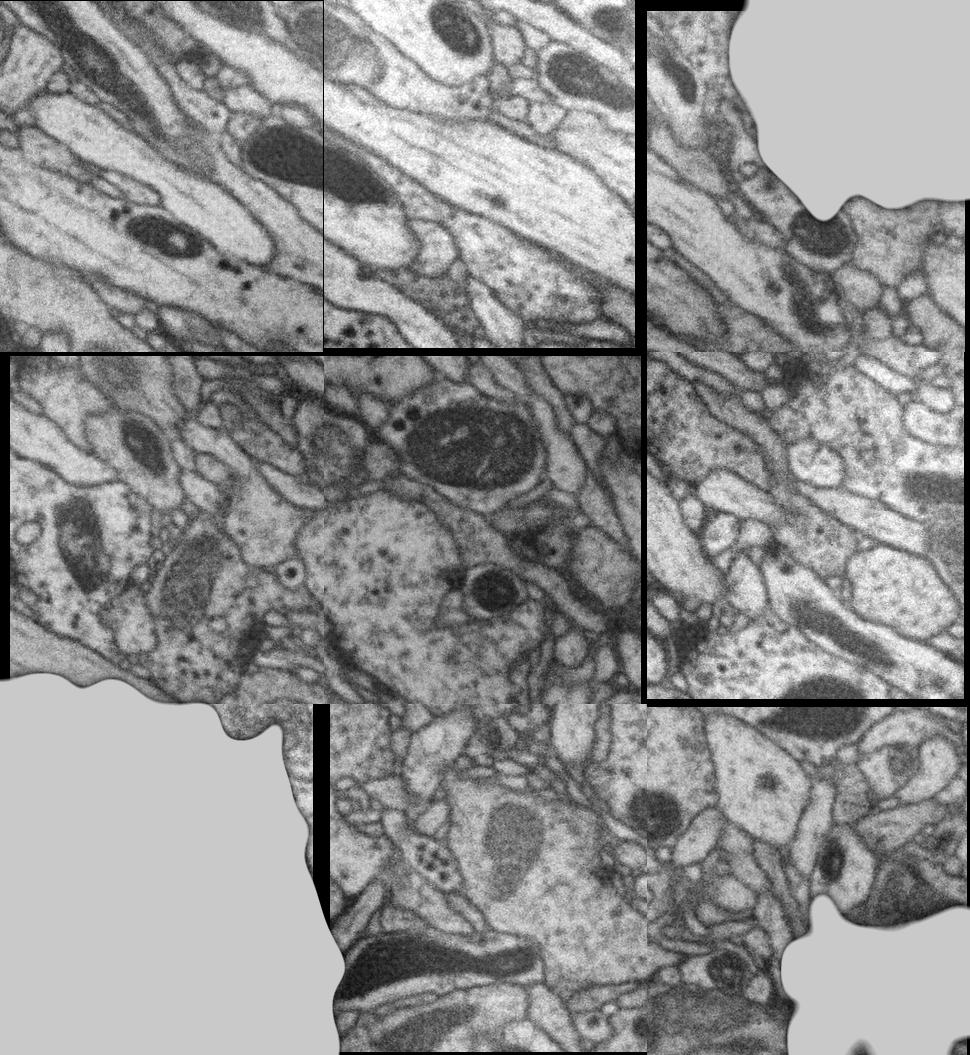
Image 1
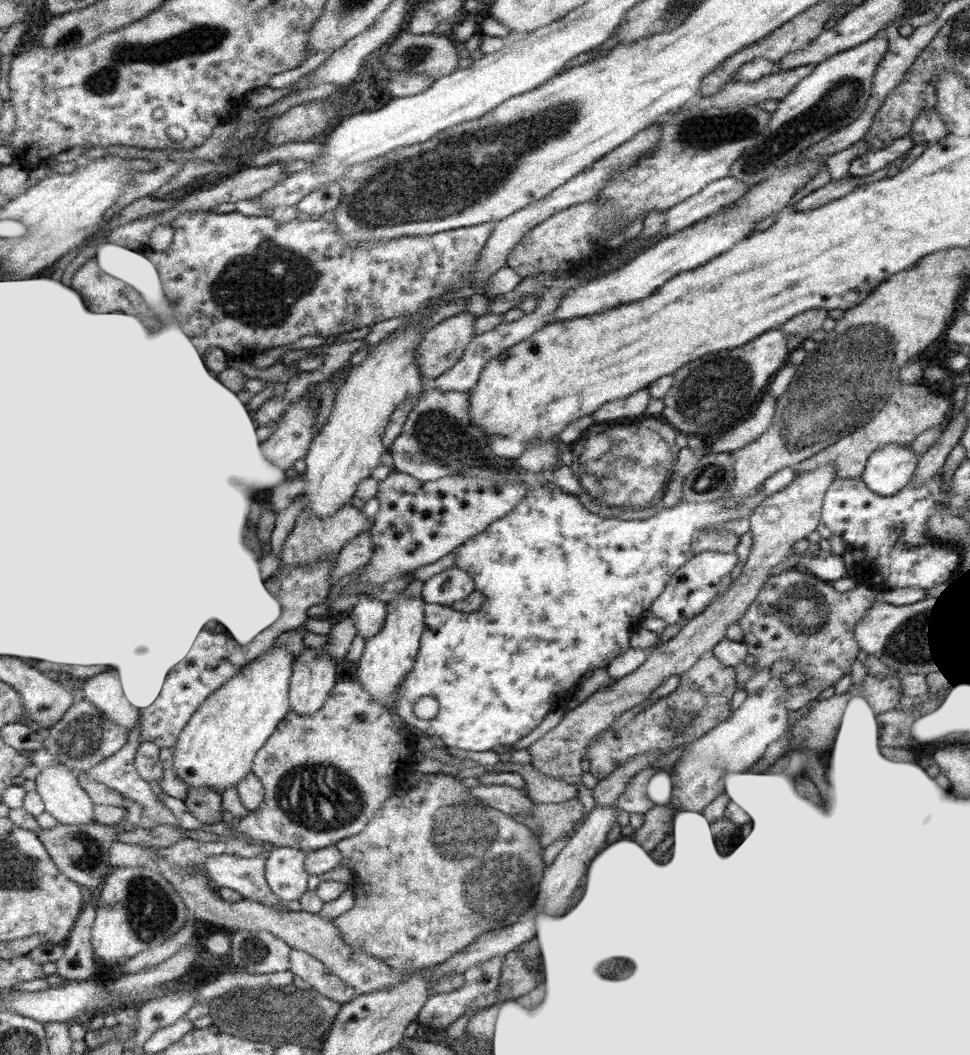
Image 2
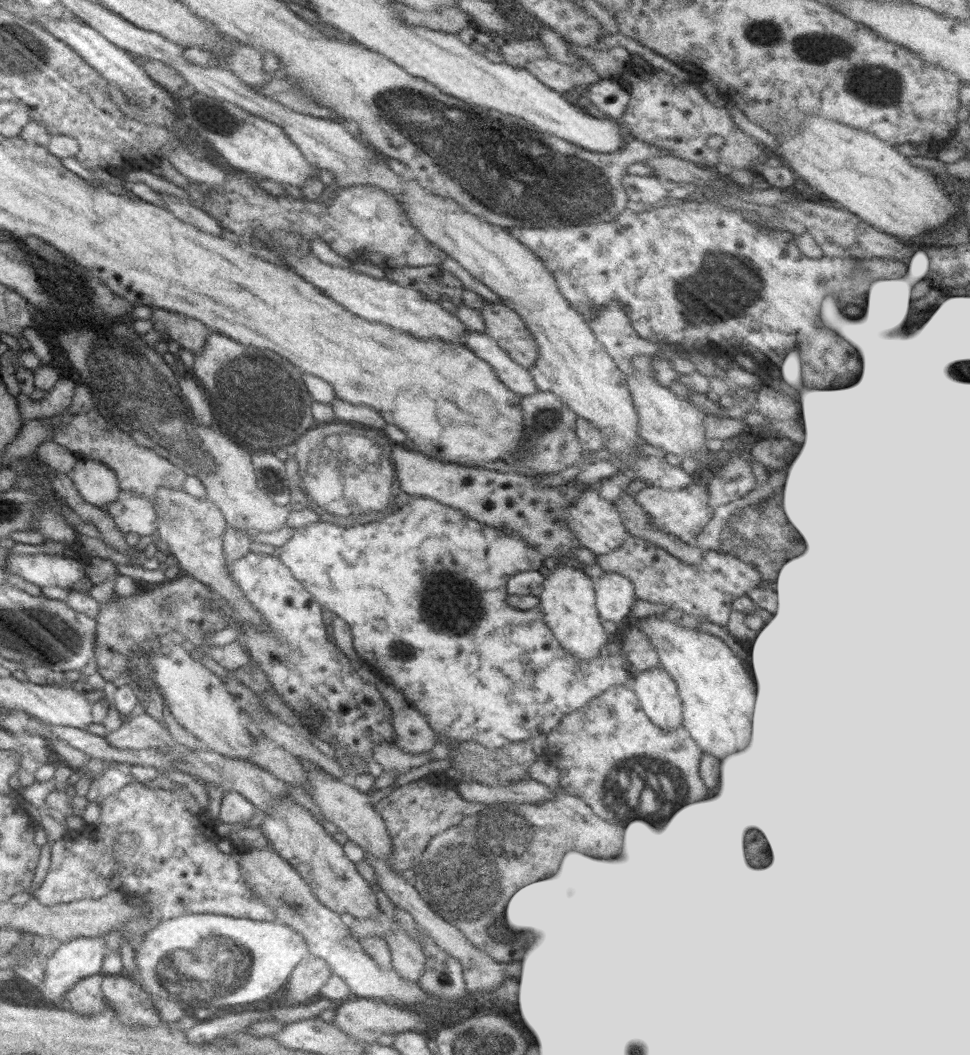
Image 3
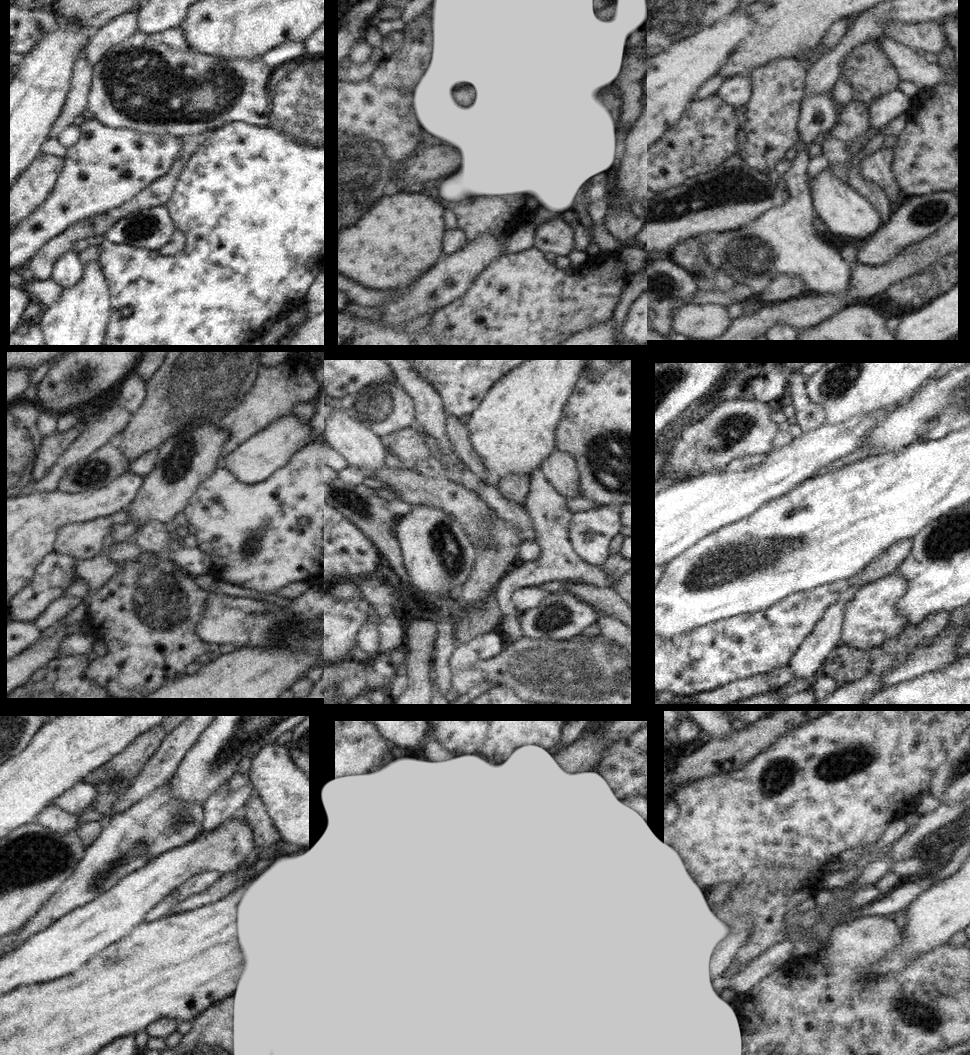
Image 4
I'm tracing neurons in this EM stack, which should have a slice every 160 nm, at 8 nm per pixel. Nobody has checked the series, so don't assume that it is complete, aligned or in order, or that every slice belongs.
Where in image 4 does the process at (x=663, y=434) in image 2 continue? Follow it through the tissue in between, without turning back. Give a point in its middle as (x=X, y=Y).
(x=319, y=105)

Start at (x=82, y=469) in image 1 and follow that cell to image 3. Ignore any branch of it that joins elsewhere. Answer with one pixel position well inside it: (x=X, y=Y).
(x=97, y=485)

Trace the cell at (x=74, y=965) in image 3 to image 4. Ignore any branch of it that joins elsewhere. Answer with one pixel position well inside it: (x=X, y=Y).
(x=845, y=213)

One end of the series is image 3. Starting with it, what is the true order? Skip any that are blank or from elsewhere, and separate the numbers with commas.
3, 2, 4, 1

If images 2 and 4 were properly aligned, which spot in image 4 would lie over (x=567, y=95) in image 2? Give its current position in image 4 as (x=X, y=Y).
(x=899, y=458)

